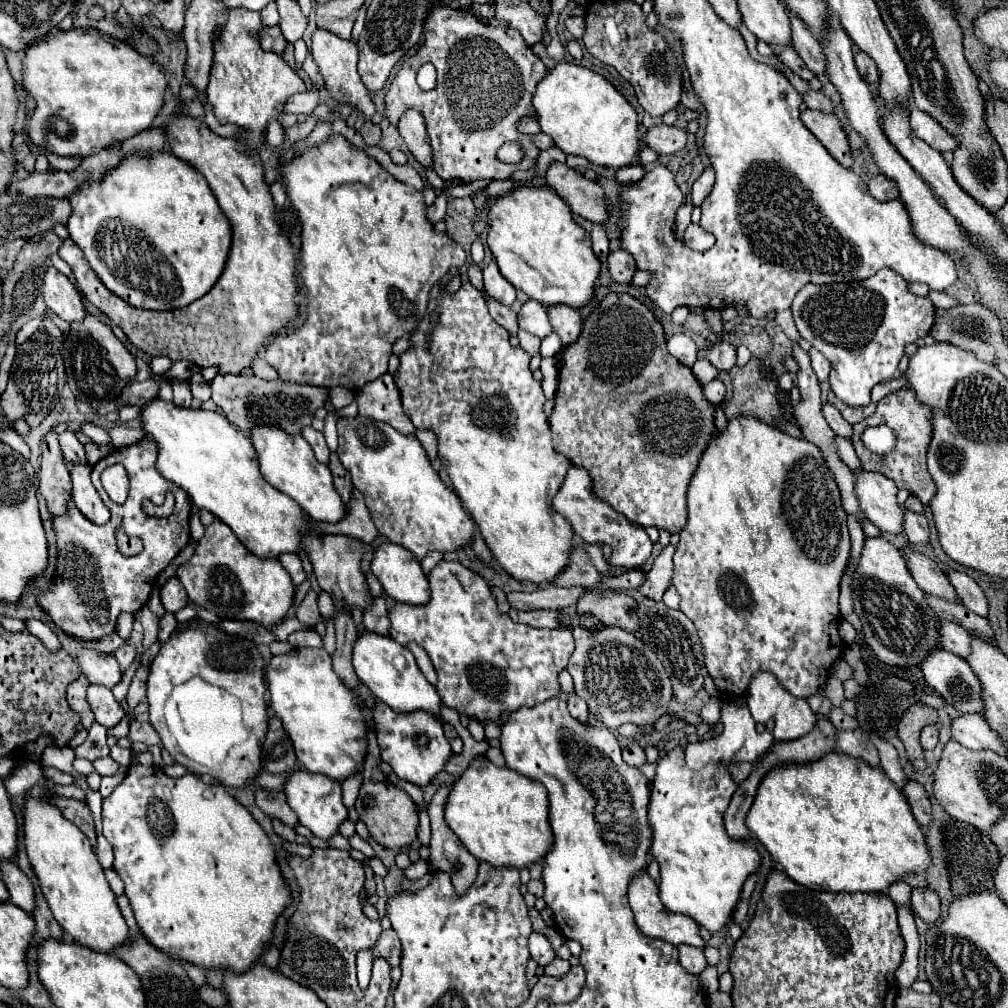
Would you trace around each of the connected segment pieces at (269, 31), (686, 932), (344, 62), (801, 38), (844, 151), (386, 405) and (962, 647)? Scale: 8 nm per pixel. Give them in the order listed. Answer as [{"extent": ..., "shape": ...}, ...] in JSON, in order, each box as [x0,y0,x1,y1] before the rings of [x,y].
[{"extent":[258,26,288,54],"shape":[[[272,26],[272,28],[262,28],[258,32],[258,38],[260,38],[260,46],[268,52],[276,52],[276,54],[282,54],[284,48],[288,46],[286,38],[282,36],[280,28],[278,26]]]},{"extent":[628,872,706,948],"shape":[[[642,872],[638,878],[634,878],[634,880],[630,882],[628,900],[630,900],[630,908],[632,908],[632,912],[634,912],[636,924],[638,924],[638,928],[640,928],[646,936],[650,936],[650,938],[660,938],[660,940],[670,942],[670,944],[674,944],[674,946],[680,946],[680,944],[688,944],[688,946],[696,946],[696,948],[704,948],[704,946],[706,946],[706,942],[704,942],[702,936],[700,936],[700,926],[698,926],[690,916],[670,912],[670,910],[660,902],[658,884],[656,884],[646,872]]]},{"extent":[310,30,376,120],"shape":[[[316,30],[314,36],[312,36],[312,48],[310,48],[318,68],[320,68],[320,74],[324,76],[324,88],[326,92],[340,104],[348,104],[352,106],[360,116],[364,116],[364,120],[370,120],[376,112],[376,106],[366,90],[366,86],[360,82],[360,74],[356,70],[356,64],[358,64],[358,48],[354,42],[348,42],[348,40],[342,40],[338,38],[336,34],[332,32],[326,32],[326,30]]]},{"extent":[790,14,826,76],"shape":[[[790,14],[790,24],[792,24],[792,48],[800,54],[800,58],[806,62],[808,70],[816,76],[826,72],[826,58],[822,56],[820,42],[812,36],[812,32],[806,32],[806,26],[798,16]]]},{"extent":[802,110,854,168],"shape":[[[806,110],[802,112],[802,122],[822,142],[822,146],[826,146],[826,150],[832,154],[834,160],[838,160],[844,168],[852,168],[854,160],[850,154],[848,136],[842,128],[842,122],[836,116]]]},{"extent":[356,374,416,434],"shape":[[[384,374],[378,380],[372,380],[368,386],[360,388],[356,400],[360,404],[362,416],[370,416],[376,420],[384,418],[384,422],[388,422],[390,426],[398,426],[402,434],[410,434],[416,430],[402,410],[400,392],[390,374]]]},{"extent":[938,620,972,658],"shape":[[[940,620],[938,632],[940,632],[940,642],[942,642],[944,650],[948,650],[960,658],[970,654],[972,634],[966,628],[962,628],[960,624],[948,622],[948,620]]]}]

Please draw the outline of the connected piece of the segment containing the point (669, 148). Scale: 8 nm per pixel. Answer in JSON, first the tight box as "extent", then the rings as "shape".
{"extent":[644,126,686,154],"shape":[[[652,126],[644,142],[658,154],[674,154],[686,146],[686,130],[682,126]]]}

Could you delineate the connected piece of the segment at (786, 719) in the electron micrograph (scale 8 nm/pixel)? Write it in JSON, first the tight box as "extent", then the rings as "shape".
{"extent":[748,672,818,742],"shape":[[[762,672],[762,674],[754,676],[754,680],[750,682],[750,688],[748,688],[748,708],[750,708],[752,718],[756,722],[760,722],[760,724],[772,722],[772,734],[774,734],[774,740],[778,740],[778,742],[780,740],[794,740],[794,738],[804,736],[818,722],[818,716],[810,710],[808,702],[802,700],[802,698],[792,696],[786,690],[782,690],[778,686],[778,680],[770,672]]]}

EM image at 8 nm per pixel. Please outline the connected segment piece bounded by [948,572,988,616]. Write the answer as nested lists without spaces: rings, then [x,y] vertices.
[[[948,572],[948,578],[950,578],[952,586],[956,588],[956,592],[966,608],[976,612],[978,616],[988,616],[988,600],[986,600],[984,592],[980,590],[980,586],[968,574]]]

